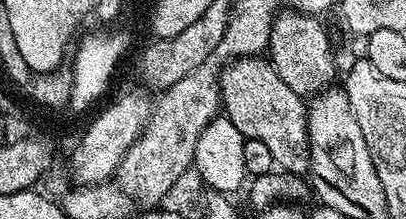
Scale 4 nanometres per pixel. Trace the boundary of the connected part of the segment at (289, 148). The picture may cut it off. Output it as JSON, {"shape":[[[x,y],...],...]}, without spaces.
{"shape":[[[255,56],[252,58],[236,58],[233,62],[226,63],[218,75],[218,87],[222,90],[221,109],[224,117],[232,120],[236,128],[243,136],[252,140],[261,140],[268,149],[272,151],[272,160],[275,167],[286,171],[287,174],[305,175],[310,169],[310,137],[308,136],[308,120],[306,119],[307,103],[303,95],[292,92],[280,75],[276,72],[274,65],[270,63],[269,57]]]}

